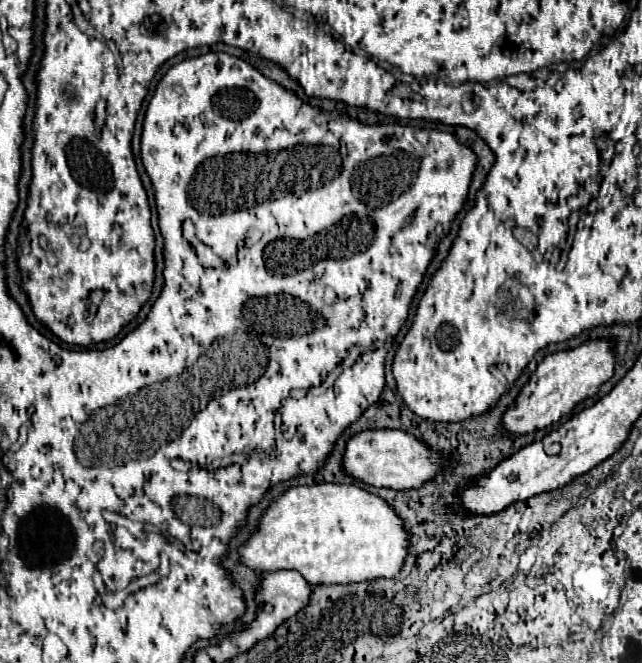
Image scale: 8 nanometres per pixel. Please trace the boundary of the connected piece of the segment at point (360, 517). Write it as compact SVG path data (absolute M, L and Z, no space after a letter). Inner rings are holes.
M355 484L289 488L267 508L259 532L239 548L243 564L257 572L297 570L309 584L349 584L395 578L411 546L411 532L391 504Z

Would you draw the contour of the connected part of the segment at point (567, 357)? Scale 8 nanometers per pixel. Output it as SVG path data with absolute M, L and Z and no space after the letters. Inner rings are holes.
M609 338L587 340L581 346L565 352L549 354L531 376L529 384L521 390L515 406L511 406L503 416L503 426L511 434L529 434L559 422L561 416L571 414L571 410L599 392L599 386L613 376L615 370L615 342Z

